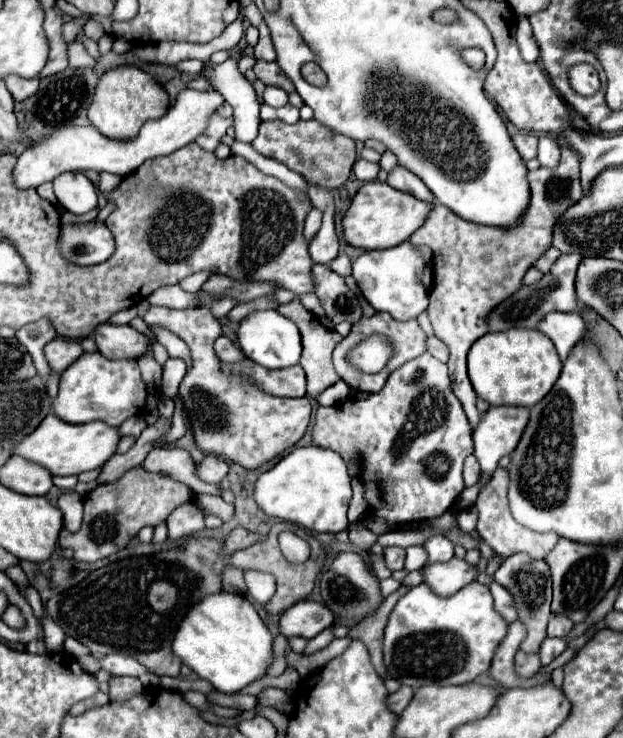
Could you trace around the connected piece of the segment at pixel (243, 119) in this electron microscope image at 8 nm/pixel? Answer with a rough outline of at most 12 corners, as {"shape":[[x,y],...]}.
{"shape":[[237,60],[203,68],[233,106],[235,140],[251,142],[259,102]]}

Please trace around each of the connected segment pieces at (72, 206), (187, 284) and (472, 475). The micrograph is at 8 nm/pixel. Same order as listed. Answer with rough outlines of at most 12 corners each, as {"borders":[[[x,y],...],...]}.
{"borders":[[[83,172],[53,180],[59,204],[71,214],[97,208],[97,192]],[[205,270],[181,280],[181,288],[197,292],[213,272]],[[475,456],[465,460],[465,488],[477,484],[481,468]]]}

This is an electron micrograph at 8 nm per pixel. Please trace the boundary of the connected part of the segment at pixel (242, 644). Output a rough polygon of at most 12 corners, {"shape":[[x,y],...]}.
{"shape":[[221,590],[187,610],[173,654],[215,690],[265,676],[273,638]]}

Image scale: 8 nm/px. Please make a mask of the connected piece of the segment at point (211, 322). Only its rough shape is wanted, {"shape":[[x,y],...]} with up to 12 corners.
{"shape":[[151,306],[193,366],[179,386],[195,444],[257,470],[303,438],[307,396],[221,374],[207,306]]}

